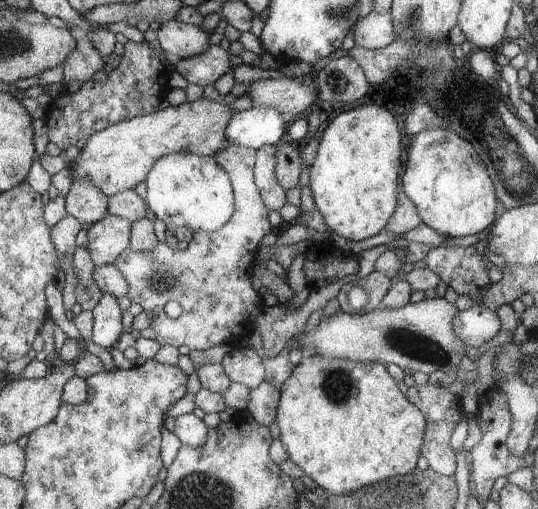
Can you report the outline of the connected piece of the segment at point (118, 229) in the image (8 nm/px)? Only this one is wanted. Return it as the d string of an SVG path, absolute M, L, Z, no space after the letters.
M109 214L87 227L87 251L95 267L114 264L130 248L132 222Z

